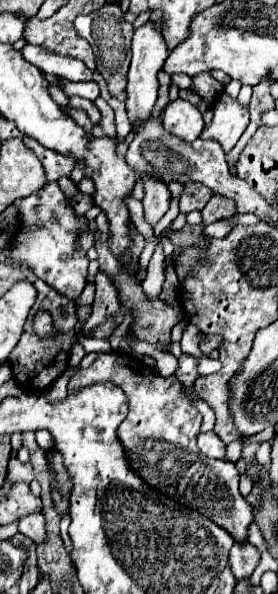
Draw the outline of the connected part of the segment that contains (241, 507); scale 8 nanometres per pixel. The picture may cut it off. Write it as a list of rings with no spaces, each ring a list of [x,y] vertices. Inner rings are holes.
[[[98,353],[88,369],[80,369],[68,385],[68,391],[80,387],[112,381],[130,401],[130,413],[118,429],[118,437],[130,459],[130,467],[152,487],[174,497],[174,501],[206,515],[218,527],[226,529],[240,545],[248,543],[248,527],[252,523],[252,507],[238,491],[240,473],[234,463],[206,459],[196,447],[196,435],[200,433],[202,415],[182,395],[182,385],[176,377],[162,379],[146,363],[132,359],[126,353]],[[196,427],[196,435],[194,435]]]

